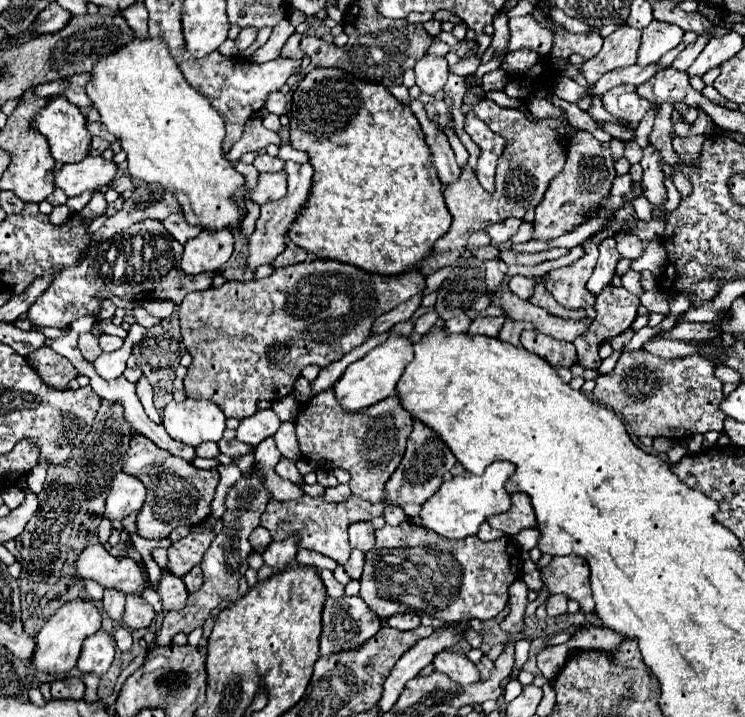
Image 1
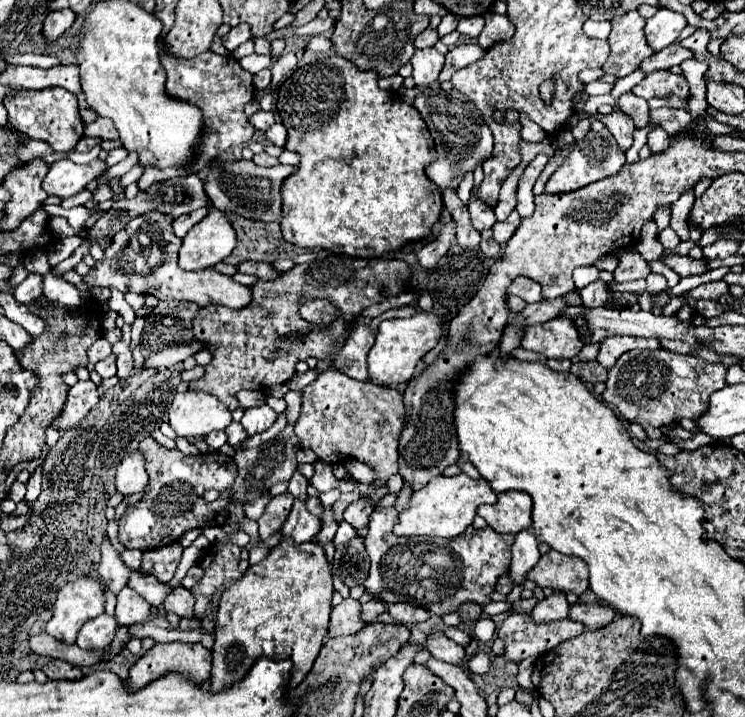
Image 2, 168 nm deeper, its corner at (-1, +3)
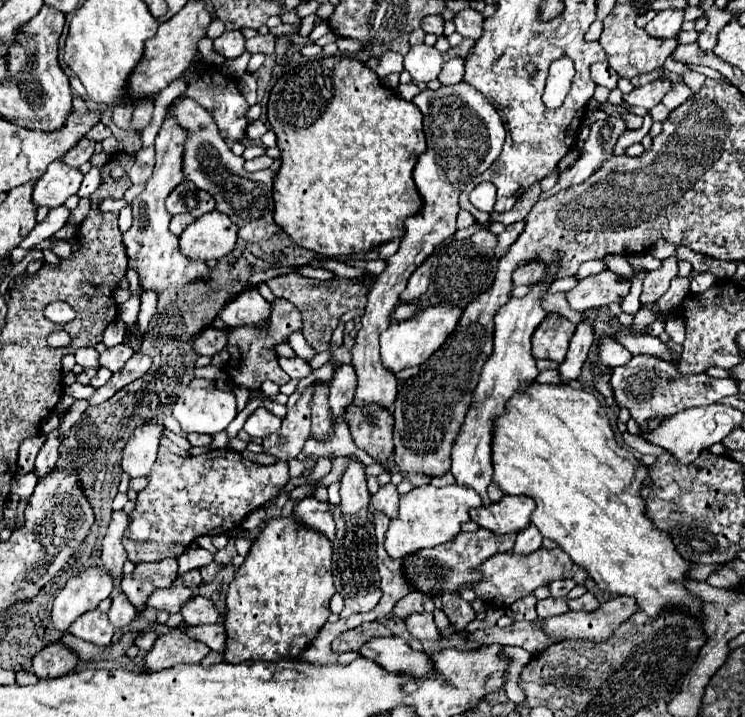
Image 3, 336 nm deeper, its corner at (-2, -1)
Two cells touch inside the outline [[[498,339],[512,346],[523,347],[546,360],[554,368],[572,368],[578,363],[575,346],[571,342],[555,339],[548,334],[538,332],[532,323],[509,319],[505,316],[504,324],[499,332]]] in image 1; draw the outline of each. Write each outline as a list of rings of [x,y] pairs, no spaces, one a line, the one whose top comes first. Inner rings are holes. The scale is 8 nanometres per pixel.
[[[505,316],[504,324],[499,332],[498,339],[502,342],[512,344],[512,346],[520,347],[520,334],[524,330],[536,330],[532,323],[527,321],[518,321],[515,319],[509,319]]]
[[[524,330],[520,334],[520,347],[546,360],[554,368],[572,368],[578,363],[575,346],[571,342],[555,339],[537,330]]]

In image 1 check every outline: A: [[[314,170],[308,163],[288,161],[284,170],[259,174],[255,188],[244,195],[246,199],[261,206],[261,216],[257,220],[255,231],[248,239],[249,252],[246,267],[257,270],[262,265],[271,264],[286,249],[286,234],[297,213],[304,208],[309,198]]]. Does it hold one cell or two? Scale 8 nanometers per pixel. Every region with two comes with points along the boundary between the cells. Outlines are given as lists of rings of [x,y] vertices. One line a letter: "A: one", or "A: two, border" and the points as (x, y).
A: two, border (284, 170), (287, 177), (285, 194), (277, 200), (265, 203), (261, 207)

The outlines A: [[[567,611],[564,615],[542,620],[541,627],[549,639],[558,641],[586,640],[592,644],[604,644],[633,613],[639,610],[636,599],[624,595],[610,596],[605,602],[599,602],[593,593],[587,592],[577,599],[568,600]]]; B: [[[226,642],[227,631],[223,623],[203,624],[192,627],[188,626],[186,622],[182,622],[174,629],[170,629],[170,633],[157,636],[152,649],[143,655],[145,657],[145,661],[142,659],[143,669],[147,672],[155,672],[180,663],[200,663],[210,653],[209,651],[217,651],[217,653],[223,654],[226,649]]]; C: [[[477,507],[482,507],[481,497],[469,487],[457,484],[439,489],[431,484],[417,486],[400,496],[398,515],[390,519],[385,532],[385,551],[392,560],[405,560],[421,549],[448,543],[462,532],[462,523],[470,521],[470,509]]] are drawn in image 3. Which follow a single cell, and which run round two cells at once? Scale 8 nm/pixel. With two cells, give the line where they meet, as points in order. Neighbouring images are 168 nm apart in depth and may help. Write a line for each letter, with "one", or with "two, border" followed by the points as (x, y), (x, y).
A: two, border (601, 603), (591, 611), (570, 610)
B: two, border (188, 626), (185, 631), (191, 637), (202, 640), (211, 650)
C: one

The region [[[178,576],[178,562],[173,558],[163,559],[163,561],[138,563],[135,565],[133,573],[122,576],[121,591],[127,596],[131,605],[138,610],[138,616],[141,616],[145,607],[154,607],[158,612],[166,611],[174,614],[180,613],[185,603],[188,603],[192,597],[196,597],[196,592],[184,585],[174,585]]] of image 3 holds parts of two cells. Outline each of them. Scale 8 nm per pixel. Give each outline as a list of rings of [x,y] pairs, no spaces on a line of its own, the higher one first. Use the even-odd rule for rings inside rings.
[[[173,558],[163,561],[138,563],[133,573],[122,576],[121,591],[127,596],[131,605],[141,616],[143,609],[148,607],[148,597],[156,589],[163,589],[174,585],[178,576],[178,562]]]
[[[172,585],[171,587],[156,589],[148,597],[147,605],[154,607],[158,612],[180,613],[180,609],[192,597],[196,597],[196,592],[193,589],[184,587],[184,585]]]

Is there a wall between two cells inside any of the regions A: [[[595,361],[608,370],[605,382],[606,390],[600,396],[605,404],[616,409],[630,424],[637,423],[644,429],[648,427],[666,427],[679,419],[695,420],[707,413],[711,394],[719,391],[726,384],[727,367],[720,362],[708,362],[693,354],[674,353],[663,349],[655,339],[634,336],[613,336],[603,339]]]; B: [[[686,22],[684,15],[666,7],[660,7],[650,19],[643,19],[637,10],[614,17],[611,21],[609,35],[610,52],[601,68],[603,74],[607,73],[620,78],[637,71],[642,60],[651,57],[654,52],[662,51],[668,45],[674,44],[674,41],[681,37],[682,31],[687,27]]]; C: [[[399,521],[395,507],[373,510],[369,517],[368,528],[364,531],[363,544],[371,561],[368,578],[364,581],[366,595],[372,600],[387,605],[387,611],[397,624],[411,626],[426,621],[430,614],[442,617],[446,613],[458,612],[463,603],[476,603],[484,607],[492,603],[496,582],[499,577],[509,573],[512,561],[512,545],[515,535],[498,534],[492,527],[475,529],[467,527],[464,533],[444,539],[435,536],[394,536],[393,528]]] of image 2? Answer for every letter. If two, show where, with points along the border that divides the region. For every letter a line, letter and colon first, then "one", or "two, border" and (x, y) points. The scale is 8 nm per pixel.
A: two, border (661, 348), (626, 351), (608, 370)
B: two, border (645, 19), (643, 26), (644, 36), (654, 51)
C: two, border (387, 606), (391, 603), (411, 603), (423, 608), (429, 614)

